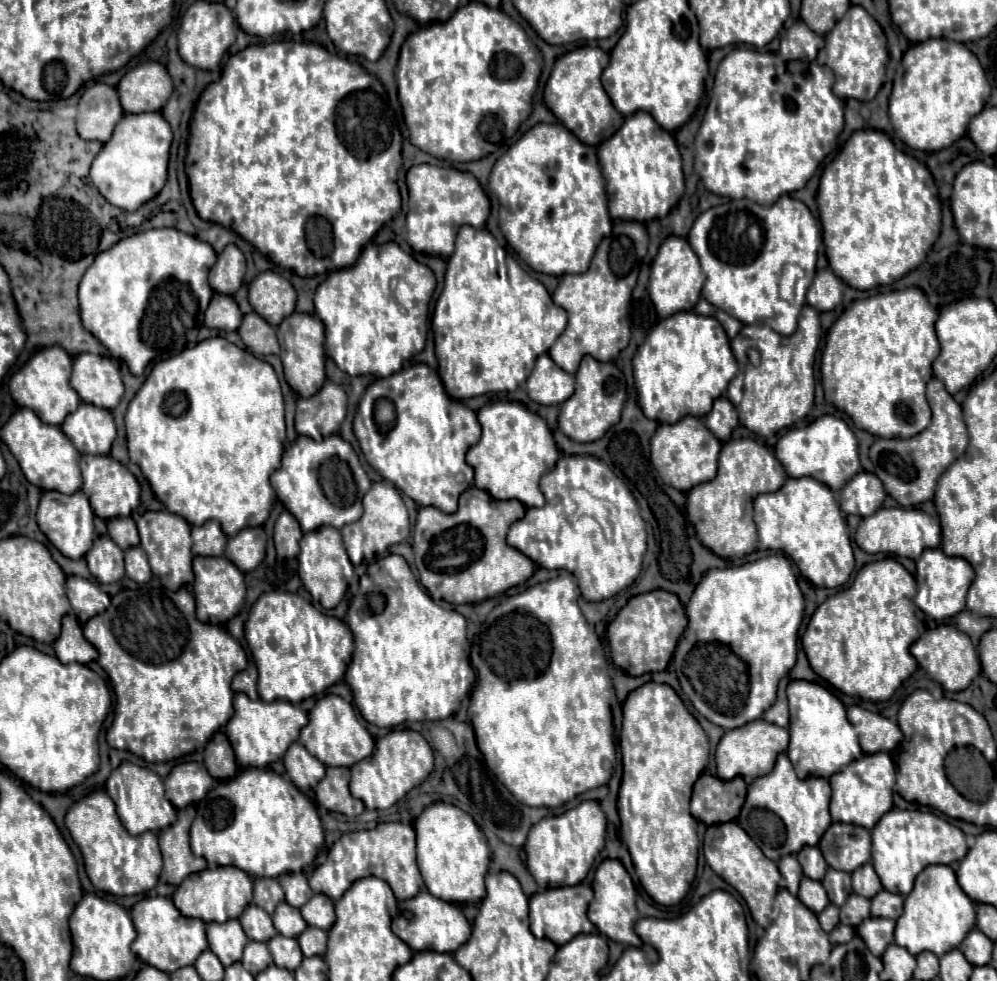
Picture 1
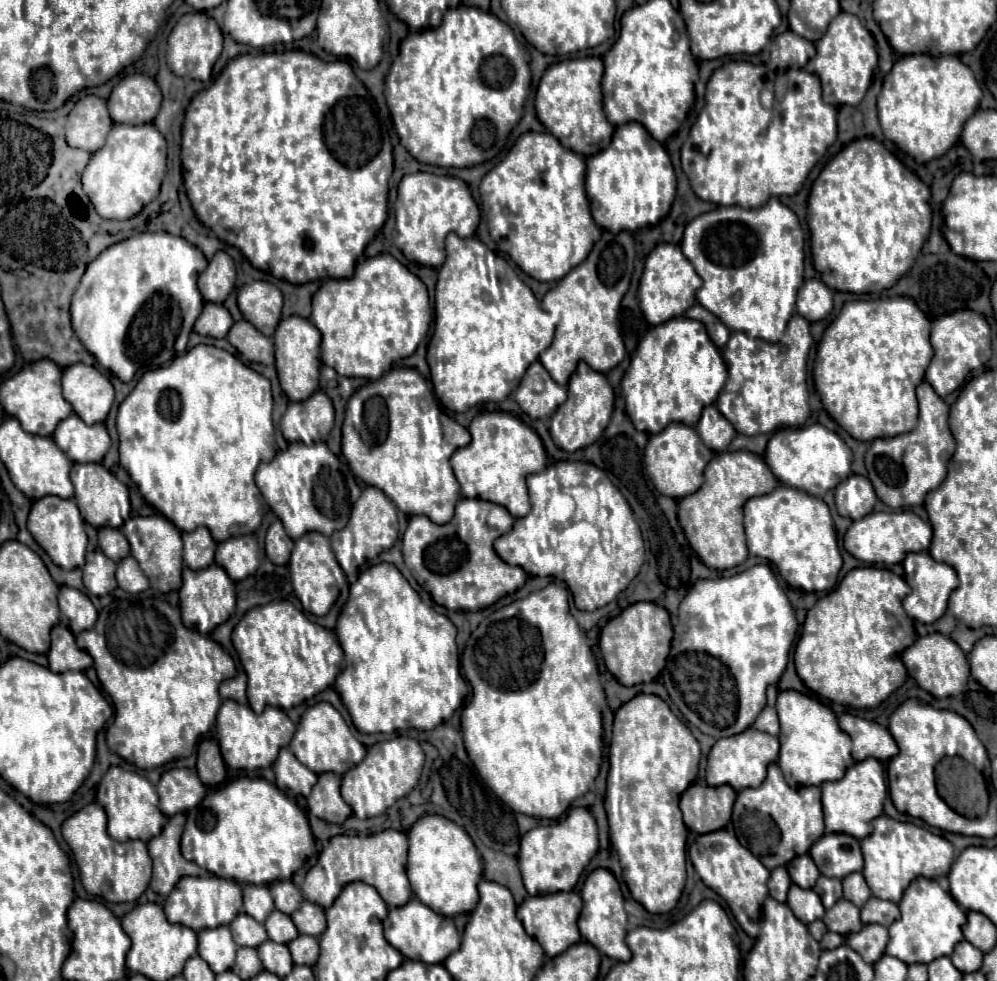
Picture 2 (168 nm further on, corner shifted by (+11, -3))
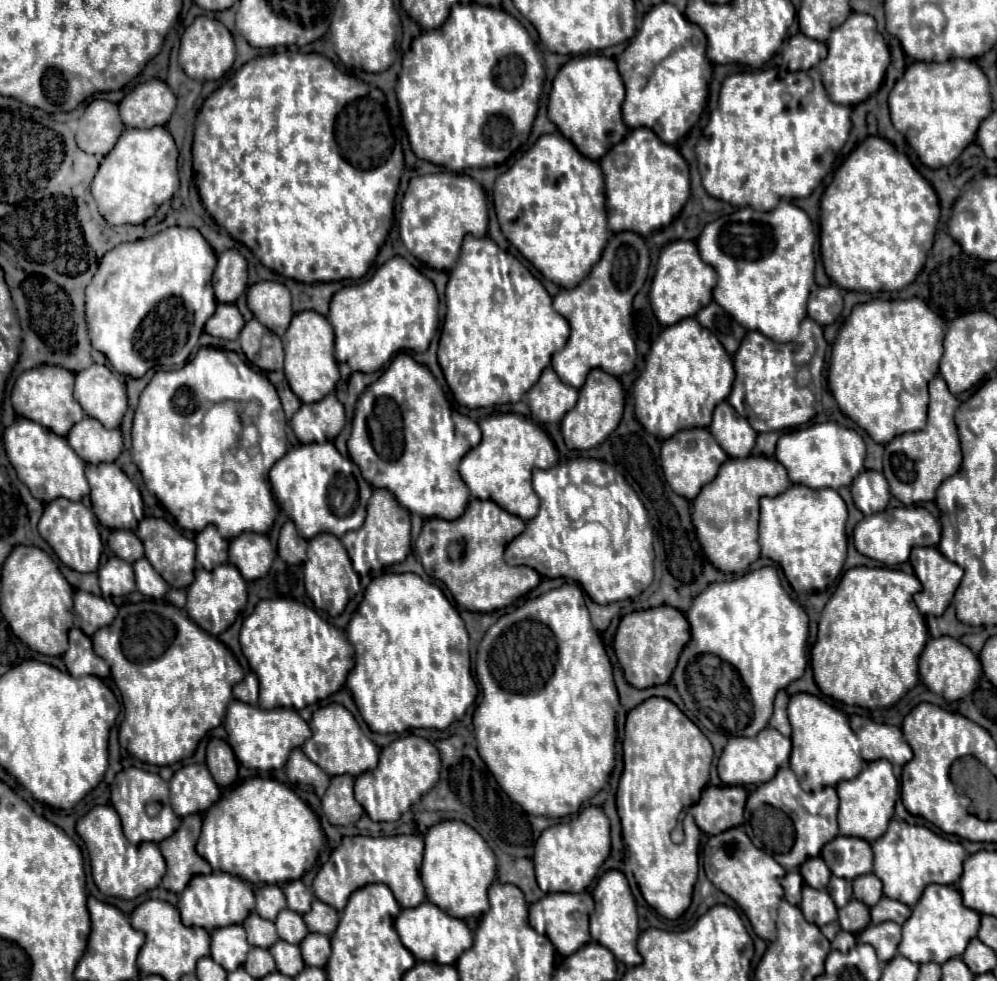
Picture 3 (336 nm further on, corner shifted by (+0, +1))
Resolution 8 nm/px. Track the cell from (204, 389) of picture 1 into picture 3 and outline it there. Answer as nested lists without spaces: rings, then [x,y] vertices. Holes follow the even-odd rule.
[[[202,347],[196,357],[192,361],[188,361],[184,367],[180,369],[172,369],[172,371],[158,371],[152,381],[146,385],[146,389],[140,395],[140,403],[134,411],[134,427],[132,427],[132,459],[138,465],[146,489],[158,497],[158,501],[174,515],[176,523],[182,529],[190,529],[194,533],[202,531],[206,525],[216,525],[218,533],[224,539],[234,539],[244,531],[258,531],[258,533],[268,533],[276,513],[278,513],[278,505],[268,481],[268,471],[270,467],[282,459],[282,455],[286,453],[286,417],[284,417],[284,409],[280,405],[280,397],[276,393],[276,387],[268,381],[268,377],[256,369],[252,369],[246,361],[242,361],[234,351],[228,349],[218,349],[218,347]],[[226,473],[236,475],[236,481],[228,483],[224,479]]]

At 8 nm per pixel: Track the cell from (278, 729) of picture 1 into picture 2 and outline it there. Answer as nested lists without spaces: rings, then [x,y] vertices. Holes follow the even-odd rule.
[[[231,699],[223,701],[217,715],[217,739],[227,767],[231,769],[265,769],[271,767],[281,747],[287,747],[295,733],[295,723],[279,707],[267,707],[263,713],[251,711],[249,705],[239,705]]]

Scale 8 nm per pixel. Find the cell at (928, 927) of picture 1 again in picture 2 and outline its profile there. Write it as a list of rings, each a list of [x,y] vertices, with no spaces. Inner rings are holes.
[[[915,879],[899,903],[901,917],[889,927],[891,941],[887,945],[887,955],[901,959],[903,963],[931,963],[937,957],[951,955],[953,947],[963,941],[963,925],[967,923],[967,913],[951,899],[947,891],[939,887],[937,881]]]

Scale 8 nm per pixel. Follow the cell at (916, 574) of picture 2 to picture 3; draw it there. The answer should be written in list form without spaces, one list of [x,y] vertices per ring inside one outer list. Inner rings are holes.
[[[916,547],[910,563],[922,583],[922,589],[914,595],[918,609],[924,615],[942,615],[958,589],[962,569],[950,563],[936,547]]]

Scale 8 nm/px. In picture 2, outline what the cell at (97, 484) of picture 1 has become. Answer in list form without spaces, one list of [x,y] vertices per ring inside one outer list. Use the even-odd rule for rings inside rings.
[[[75,463],[71,469],[71,481],[75,485],[75,501],[83,519],[93,527],[123,525],[117,493],[123,485],[101,463]]]

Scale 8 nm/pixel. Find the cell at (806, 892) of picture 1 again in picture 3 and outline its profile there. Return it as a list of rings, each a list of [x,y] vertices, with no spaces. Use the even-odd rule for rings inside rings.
[[[806,885],[802,887],[800,909],[804,917],[818,927],[836,921],[836,911],[838,911],[832,897],[826,891],[814,891],[814,887],[806,887]]]

